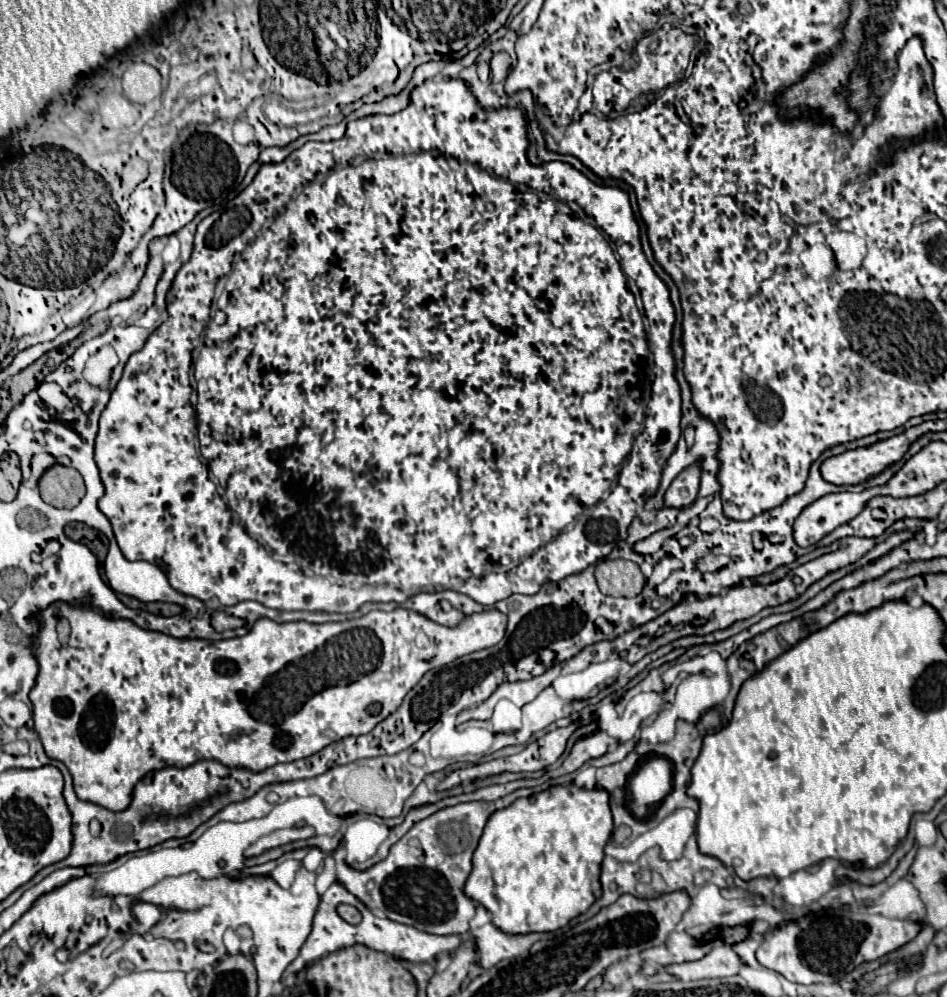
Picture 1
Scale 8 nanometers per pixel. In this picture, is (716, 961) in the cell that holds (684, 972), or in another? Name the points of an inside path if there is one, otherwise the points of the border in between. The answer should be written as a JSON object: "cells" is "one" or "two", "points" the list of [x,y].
{"cells":"one","points":[[702,969]]}

